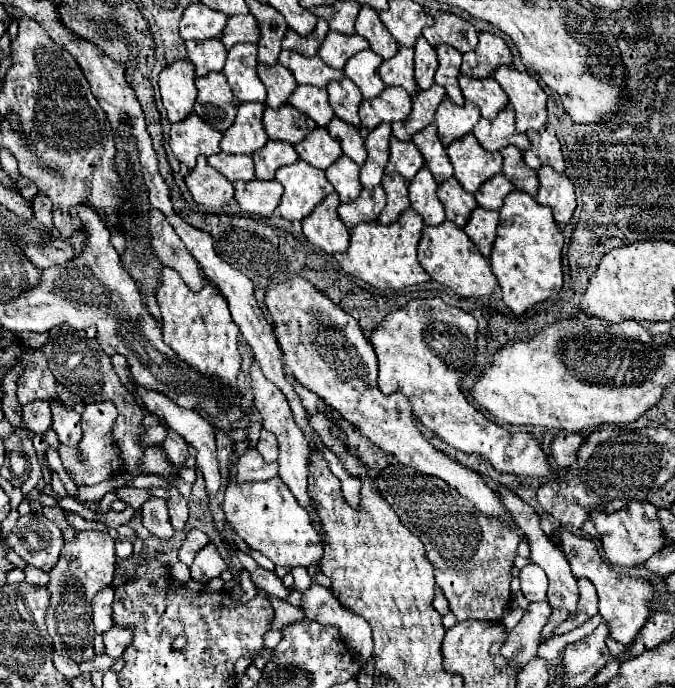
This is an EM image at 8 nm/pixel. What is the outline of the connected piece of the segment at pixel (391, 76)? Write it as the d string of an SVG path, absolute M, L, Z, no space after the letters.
M402 46L394 58L382 62L378 72L386 86L402 86L410 96L416 94L418 88L414 80L414 48Z

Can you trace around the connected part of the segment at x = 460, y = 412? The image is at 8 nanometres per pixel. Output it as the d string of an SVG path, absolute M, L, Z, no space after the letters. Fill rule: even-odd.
M442 298L410 300L406 308L388 314L382 326L370 336L380 366L378 388L384 394L406 394L416 418L426 428L462 452L480 454L496 472L532 478L550 476L552 468L548 456L538 448L540 442L534 434L514 434L492 424L464 396L460 382L474 368L476 334L476 318L460 308L448 306Z

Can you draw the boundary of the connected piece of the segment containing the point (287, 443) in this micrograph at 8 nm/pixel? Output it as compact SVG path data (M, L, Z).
M254 364L252 370L252 390L254 390L254 406L256 410L260 412L260 416L264 418L262 426L266 430L270 430L272 434L276 434L278 438L278 446L280 446L280 456L278 456L278 464L280 464L280 478L284 480L284 484L292 490L294 498L300 502L300 506L304 506L304 510L310 514L310 520L318 532L320 538L324 538L324 532L322 532L322 524L320 524L320 516L318 516L318 510L312 506L312 498L308 496L308 464L310 464L310 454L312 454L312 448L310 448L310 442L306 440L306 436L302 434L302 430L296 426L294 418L292 418L292 410L288 406L288 400L286 396L278 390L276 384L272 384L270 380L264 378L264 374L260 372L260 368Z

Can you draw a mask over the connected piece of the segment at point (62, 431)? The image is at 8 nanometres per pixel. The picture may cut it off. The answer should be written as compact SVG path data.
M58 398L50 402L52 408L52 428L56 430L60 442L76 446L80 440L80 414L74 410L68 410Z

